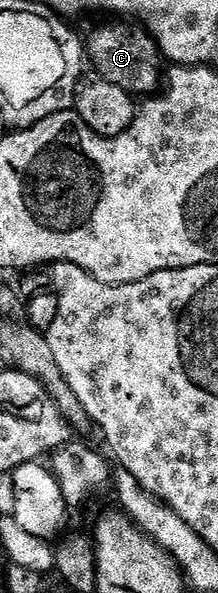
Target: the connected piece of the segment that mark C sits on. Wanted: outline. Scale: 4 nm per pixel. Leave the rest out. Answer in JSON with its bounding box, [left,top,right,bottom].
[85,22,163,98]

